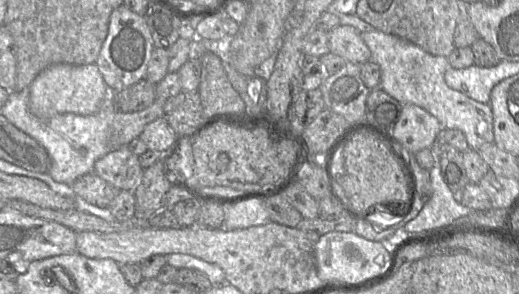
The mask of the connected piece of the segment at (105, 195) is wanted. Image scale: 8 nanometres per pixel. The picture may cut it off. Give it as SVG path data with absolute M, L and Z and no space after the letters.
M95 173L78 177L70 186L77 195L99 208L108 208L121 191Z

